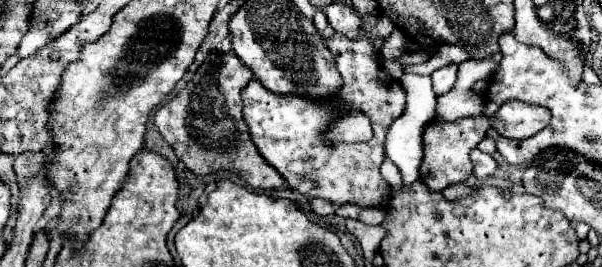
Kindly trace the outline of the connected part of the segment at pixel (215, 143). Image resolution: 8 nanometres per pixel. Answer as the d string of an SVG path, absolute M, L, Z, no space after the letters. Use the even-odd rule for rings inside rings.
M213 52L199 66L193 80L169 104L157 110L153 120L163 138L173 146L175 156L183 160L193 174L231 172L243 178L255 190L271 190L279 188L283 178L257 152L241 112L241 90L251 78L253 72L233 52Z

